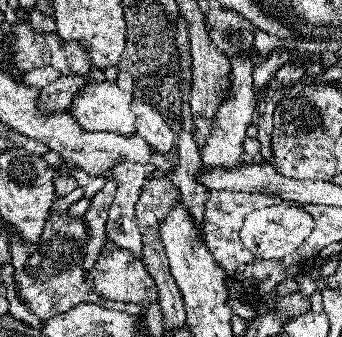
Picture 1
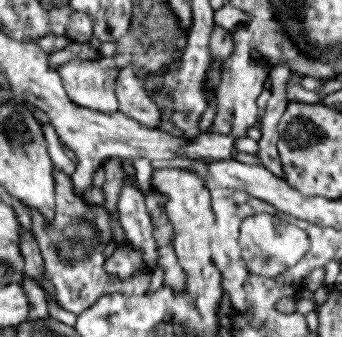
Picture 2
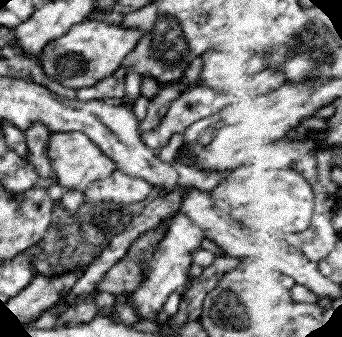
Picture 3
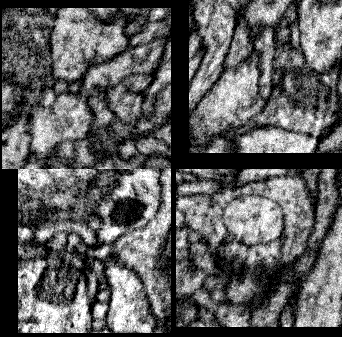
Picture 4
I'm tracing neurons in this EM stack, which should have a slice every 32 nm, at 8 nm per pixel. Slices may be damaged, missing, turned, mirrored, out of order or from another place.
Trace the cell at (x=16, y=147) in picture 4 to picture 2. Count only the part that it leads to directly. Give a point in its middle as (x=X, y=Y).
(x=133, y=104)

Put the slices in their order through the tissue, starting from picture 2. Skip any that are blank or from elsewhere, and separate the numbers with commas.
2, 3, 1, 4

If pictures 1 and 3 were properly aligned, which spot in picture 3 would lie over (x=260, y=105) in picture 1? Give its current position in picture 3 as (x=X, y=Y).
(x=189, y=290)

